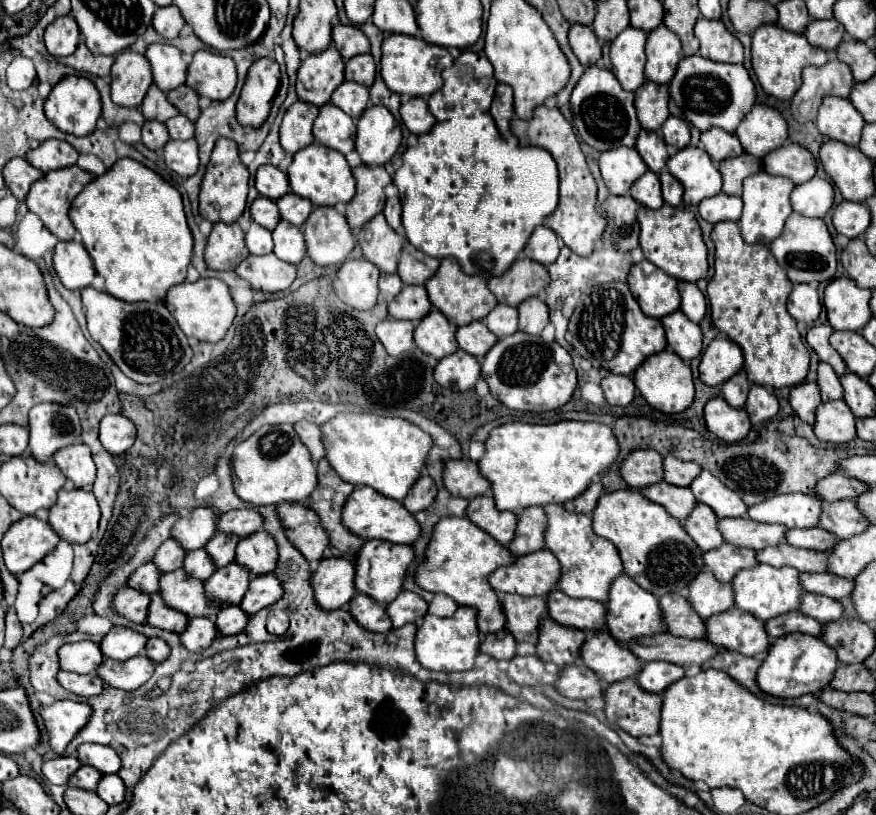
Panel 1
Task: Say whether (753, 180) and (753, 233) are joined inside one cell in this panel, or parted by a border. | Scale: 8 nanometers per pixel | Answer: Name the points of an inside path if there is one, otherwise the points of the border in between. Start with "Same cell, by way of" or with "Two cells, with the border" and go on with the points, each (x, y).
Same cell, by way of (750, 225)

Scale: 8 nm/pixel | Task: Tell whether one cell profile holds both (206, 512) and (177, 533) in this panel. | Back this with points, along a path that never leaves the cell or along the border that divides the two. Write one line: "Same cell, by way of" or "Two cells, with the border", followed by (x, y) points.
Same cell, by way of (195, 530)

